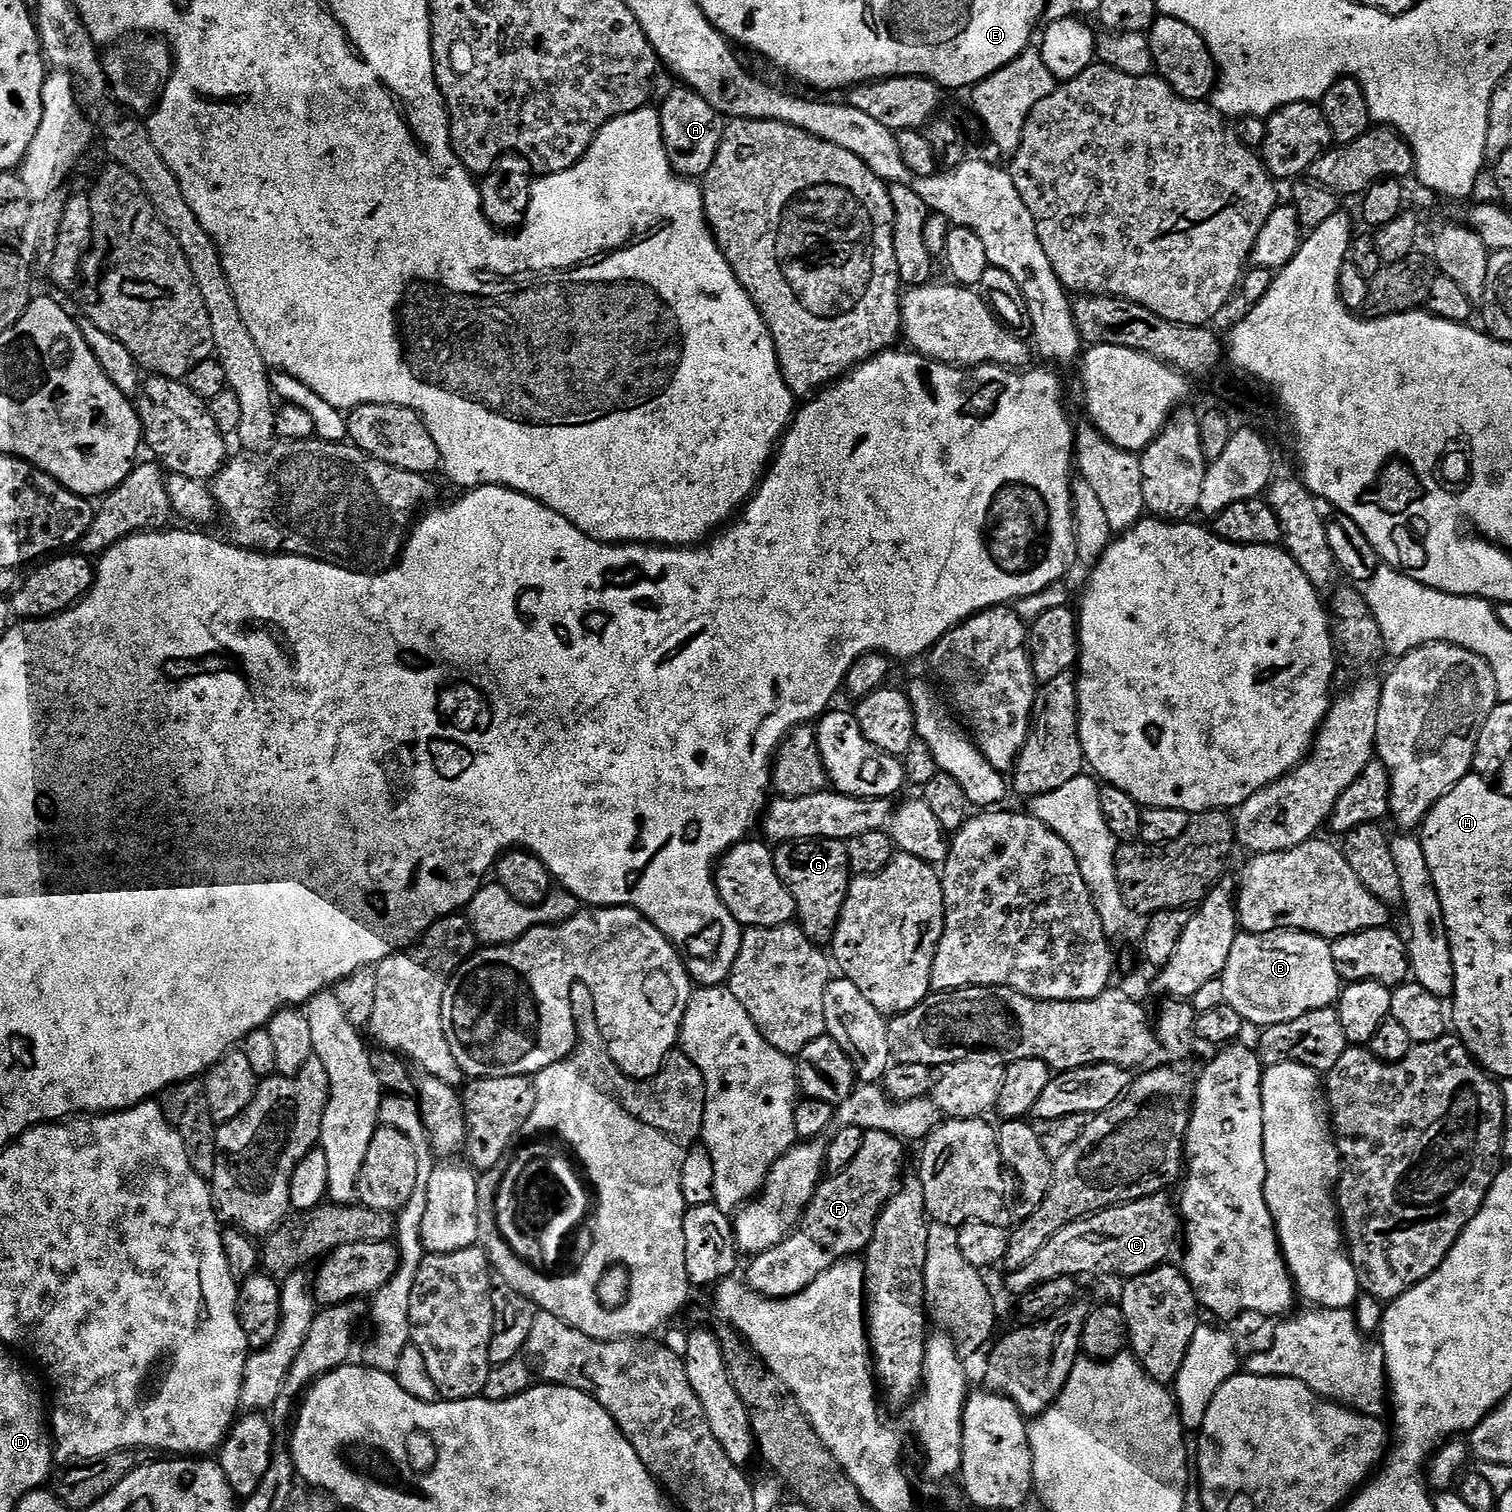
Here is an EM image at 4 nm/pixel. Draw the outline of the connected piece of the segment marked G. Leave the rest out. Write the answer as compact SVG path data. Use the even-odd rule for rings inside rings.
M797 840L794 844L781 844L773 851L774 866L778 870L778 878L784 880L784 887L796 903L795 919L799 928L817 946L831 945L838 918L842 914L842 906L846 902L846 894L850 883L846 843L842 840Z

